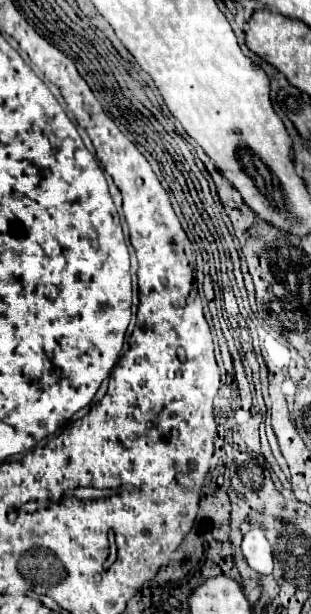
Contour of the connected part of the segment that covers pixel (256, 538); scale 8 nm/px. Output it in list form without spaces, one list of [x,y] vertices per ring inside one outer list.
[[[250,530],[242,540],[242,554],[252,570],[258,574],[272,574],[272,548],[262,530]]]

